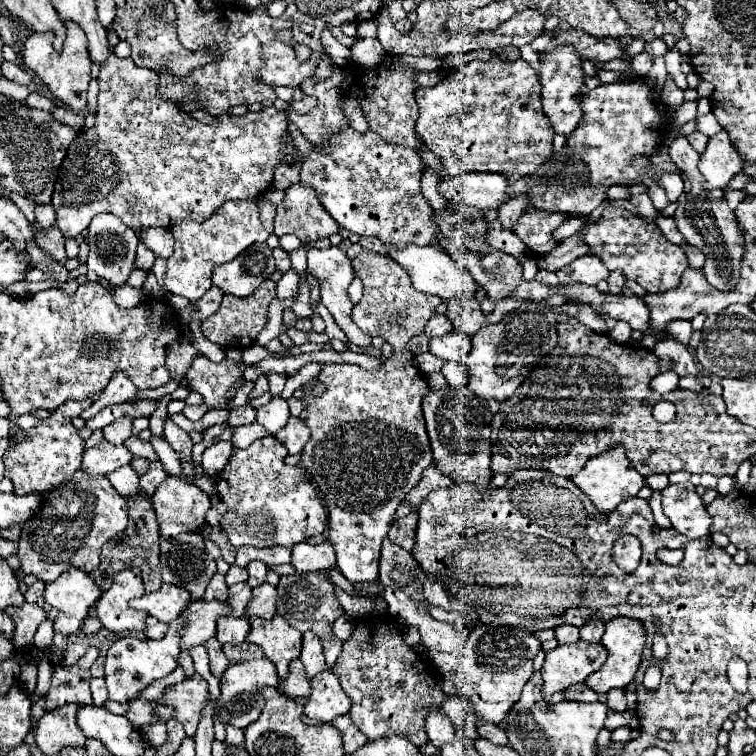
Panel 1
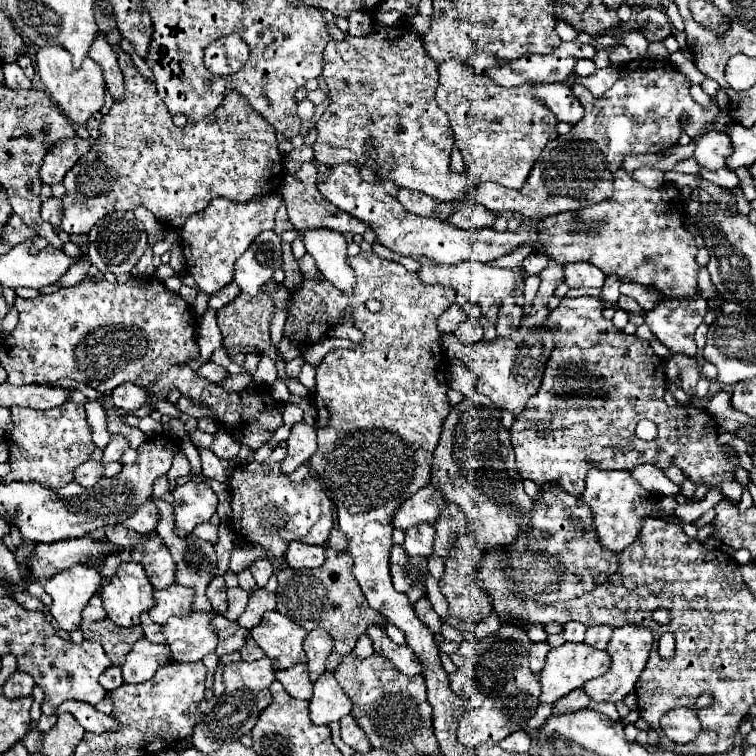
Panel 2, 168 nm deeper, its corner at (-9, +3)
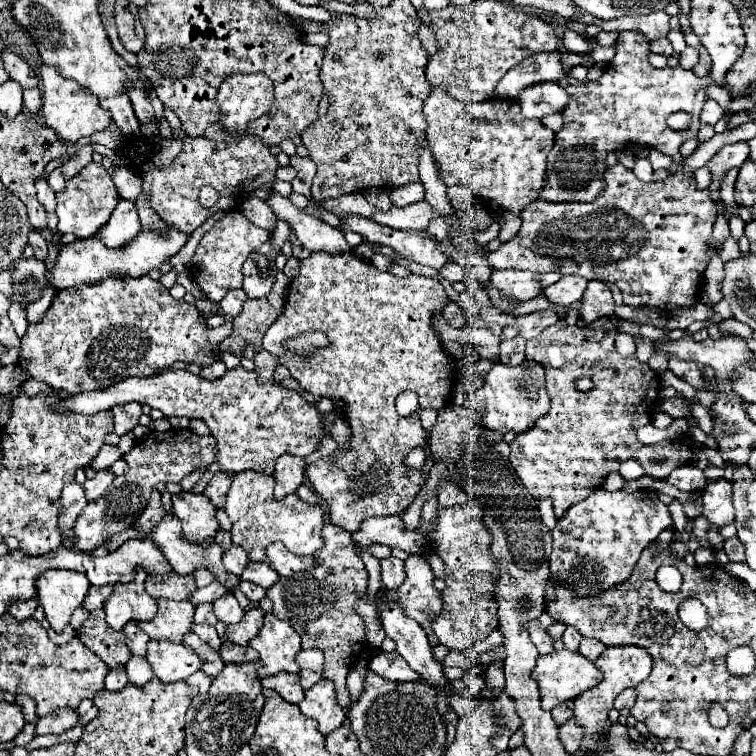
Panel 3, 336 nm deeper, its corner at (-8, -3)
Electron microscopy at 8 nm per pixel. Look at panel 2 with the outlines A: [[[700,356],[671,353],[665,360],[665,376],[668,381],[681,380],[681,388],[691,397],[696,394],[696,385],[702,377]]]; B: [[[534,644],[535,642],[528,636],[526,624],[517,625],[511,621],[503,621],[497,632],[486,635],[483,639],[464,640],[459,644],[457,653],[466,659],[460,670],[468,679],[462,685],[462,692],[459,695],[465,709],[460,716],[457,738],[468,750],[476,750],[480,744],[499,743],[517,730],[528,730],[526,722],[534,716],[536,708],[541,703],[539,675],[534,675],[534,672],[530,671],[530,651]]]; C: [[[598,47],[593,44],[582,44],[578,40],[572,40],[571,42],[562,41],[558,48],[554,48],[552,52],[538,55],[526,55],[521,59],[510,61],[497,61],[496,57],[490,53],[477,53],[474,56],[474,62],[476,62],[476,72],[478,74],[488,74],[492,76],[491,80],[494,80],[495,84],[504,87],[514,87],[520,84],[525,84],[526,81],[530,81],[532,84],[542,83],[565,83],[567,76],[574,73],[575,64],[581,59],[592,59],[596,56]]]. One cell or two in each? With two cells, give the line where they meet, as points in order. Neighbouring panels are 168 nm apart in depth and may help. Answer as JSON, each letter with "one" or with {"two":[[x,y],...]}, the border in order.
{"A":"one","B":"one","C":"one"}

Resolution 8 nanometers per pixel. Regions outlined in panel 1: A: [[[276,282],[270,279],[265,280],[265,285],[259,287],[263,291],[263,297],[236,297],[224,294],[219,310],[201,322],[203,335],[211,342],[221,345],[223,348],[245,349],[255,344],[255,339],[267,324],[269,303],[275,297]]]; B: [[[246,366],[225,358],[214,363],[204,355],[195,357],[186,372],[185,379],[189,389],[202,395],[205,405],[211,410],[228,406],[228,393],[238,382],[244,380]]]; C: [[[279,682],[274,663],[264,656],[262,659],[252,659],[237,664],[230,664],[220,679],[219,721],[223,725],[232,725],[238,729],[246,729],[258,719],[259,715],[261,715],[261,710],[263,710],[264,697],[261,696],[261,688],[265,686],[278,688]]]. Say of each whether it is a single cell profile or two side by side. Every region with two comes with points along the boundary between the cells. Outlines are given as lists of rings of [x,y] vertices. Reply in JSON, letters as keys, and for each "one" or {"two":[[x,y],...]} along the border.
{"A":"one","B":"one","C":"one"}

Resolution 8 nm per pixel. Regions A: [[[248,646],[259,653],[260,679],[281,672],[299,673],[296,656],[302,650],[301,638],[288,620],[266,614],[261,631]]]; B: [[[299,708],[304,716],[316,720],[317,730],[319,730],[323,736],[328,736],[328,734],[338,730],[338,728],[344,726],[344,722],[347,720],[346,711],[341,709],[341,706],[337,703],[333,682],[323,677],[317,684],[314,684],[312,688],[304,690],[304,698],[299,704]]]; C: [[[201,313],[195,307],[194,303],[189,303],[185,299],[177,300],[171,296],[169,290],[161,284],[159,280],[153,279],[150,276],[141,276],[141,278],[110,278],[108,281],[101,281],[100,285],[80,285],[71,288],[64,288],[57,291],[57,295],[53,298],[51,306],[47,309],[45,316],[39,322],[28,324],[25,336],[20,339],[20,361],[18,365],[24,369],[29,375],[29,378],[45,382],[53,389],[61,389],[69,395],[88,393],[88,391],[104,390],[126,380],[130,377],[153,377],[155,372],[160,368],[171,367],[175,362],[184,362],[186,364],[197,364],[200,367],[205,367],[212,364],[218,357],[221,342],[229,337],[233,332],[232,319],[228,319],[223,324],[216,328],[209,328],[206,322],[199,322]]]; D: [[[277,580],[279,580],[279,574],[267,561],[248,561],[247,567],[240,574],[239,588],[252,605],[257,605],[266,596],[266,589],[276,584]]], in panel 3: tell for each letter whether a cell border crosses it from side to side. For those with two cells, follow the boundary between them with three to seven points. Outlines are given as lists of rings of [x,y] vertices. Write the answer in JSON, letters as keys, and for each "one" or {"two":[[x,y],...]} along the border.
{"A":"one","B":"one","C":"one","D":{"two":[[240,580],[247,579],[252,583],[261,585],[265,589]]}}

